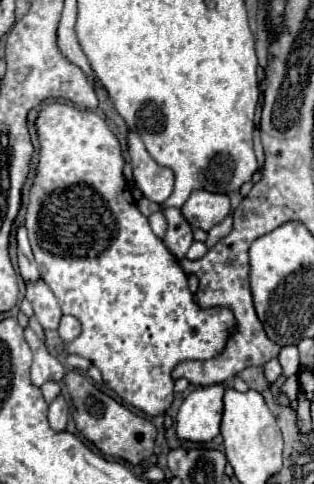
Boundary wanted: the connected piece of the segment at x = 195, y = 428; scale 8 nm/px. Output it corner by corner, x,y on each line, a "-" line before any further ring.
223,384
195,388
181,404
175,420
175,434
179,440
209,442
219,434
223,416

